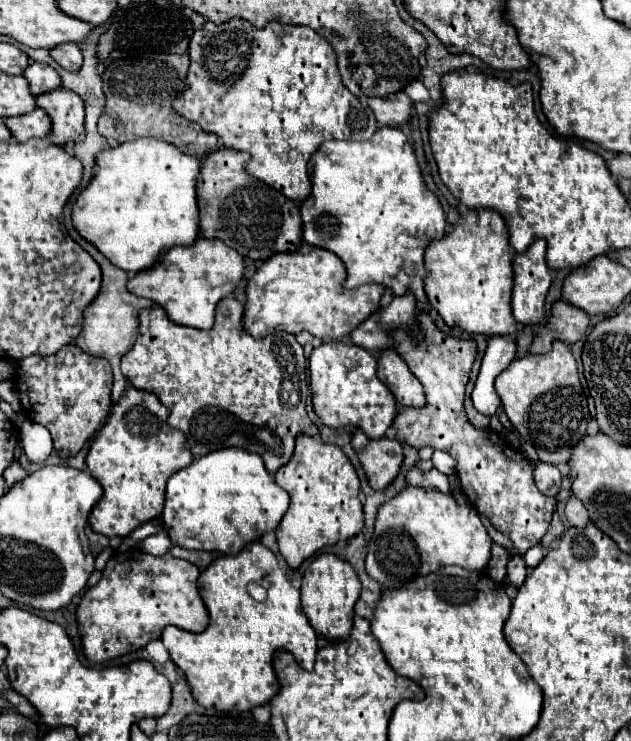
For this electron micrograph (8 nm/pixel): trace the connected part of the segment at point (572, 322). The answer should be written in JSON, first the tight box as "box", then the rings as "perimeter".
{"box":[528,301,588,355],"perimeter":[[[556,301],[552,303],[550,319],[546,321],[546,325],[542,325],[538,337],[534,337],[528,353],[534,355],[548,353],[554,339],[572,345],[586,333],[586,329],[588,329],[588,315],[582,309],[572,307],[564,301]]]}

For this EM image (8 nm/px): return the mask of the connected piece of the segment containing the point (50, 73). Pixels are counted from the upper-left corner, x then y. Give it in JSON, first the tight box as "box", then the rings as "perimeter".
{"box":[24,63,60,97],"perimeter":[[[32,63],[24,71],[24,77],[28,79],[28,85],[30,85],[30,91],[34,97],[60,87],[60,75],[50,65]]]}

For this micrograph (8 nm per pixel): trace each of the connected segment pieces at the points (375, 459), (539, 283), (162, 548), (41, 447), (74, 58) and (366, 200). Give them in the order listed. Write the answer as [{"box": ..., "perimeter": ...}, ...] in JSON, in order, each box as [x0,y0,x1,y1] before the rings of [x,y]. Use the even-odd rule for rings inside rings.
[{"box":[352,429,402,489],"perimeter":[[[356,429],[352,435],[352,449],[358,453],[362,469],[372,489],[388,487],[402,465],[402,445],[392,439],[368,439],[364,431]]]},{"box":[512,239,550,325],"perimeter":[[[536,239],[512,261],[514,293],[512,313],[524,325],[538,325],[544,319],[544,299],[550,287],[550,269],[546,265],[546,241]]]},{"box":[140,531,172,555],"perimeter":[[[160,531],[160,533],[154,533],[154,535],[146,537],[140,543],[140,547],[142,547],[142,551],[146,551],[146,553],[151,555],[166,555],[170,551],[172,543],[170,543],[168,533],[166,531]]]},{"box":[20,419,52,465],"perimeter":[[[26,419],[20,427],[20,439],[22,439],[22,447],[28,455],[28,459],[34,465],[44,463],[46,457],[52,453],[50,431],[40,423],[34,423],[34,421]]]},{"box":[50,43,82,71],"perimeter":[[[62,43],[58,47],[52,47],[50,55],[58,65],[62,65],[68,71],[74,71],[82,65],[82,53],[76,43]]]},{"box":[300,127,446,301],"perimeter":[[[380,127],[368,141],[324,141],[312,153],[308,173],[312,193],[300,205],[304,241],[332,251],[344,261],[348,273],[344,287],[352,289],[366,283],[378,283],[390,289],[394,295],[404,295],[410,291],[424,301],[424,249],[432,239],[440,239],[446,233],[446,215],[438,197],[426,189],[414,149],[406,135],[394,127]]]}]

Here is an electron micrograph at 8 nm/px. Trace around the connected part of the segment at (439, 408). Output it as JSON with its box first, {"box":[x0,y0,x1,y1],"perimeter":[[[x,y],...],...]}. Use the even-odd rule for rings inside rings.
{"box":[392,311,556,555],"perimeter":[[[424,311],[418,313],[418,323],[420,333],[424,335],[422,345],[416,345],[412,341],[412,335],[408,335],[404,329],[392,331],[394,349],[424,385],[426,395],[426,405],[422,409],[404,409],[396,415],[396,437],[400,443],[404,441],[414,449],[430,445],[434,449],[448,451],[456,461],[456,475],[468,501],[498,531],[506,533],[514,541],[514,551],[510,551],[510,555],[526,553],[532,545],[540,543],[540,539],[548,531],[556,499],[544,497],[536,489],[532,461],[528,461],[512,447],[504,445],[504,441],[494,431],[478,431],[470,425],[464,409],[464,391],[468,385],[472,363],[476,359],[476,341],[458,339],[450,333],[440,331],[434,325],[432,317]]]}

